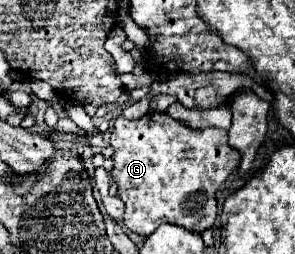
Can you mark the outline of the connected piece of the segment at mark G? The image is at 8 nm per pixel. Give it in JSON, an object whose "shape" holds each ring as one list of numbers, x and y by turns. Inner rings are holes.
{"shape":[[149,112,139,120,125,120,119,116,115,120,109,144,115,148,113,176,119,186,119,198,125,202,123,224,141,236,149,236,163,222,173,222,193,232,203,232,211,228,217,218,217,198,215,192,239,166,239,150,231,148,227,142,227,130,223,128,203,128,193,130,185,122,169,118,165,112]]}

